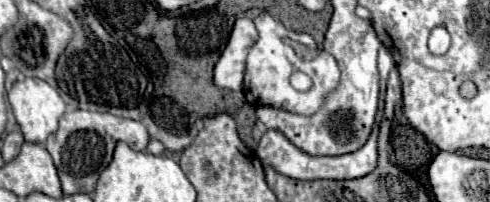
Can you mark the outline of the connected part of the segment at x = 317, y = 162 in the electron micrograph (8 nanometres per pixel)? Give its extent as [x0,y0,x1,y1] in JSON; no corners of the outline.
[255,128,377,180]

